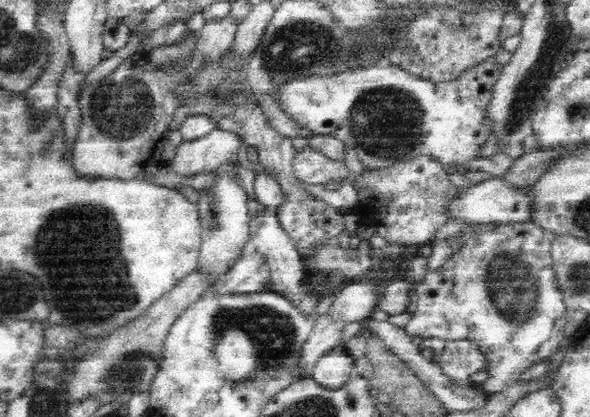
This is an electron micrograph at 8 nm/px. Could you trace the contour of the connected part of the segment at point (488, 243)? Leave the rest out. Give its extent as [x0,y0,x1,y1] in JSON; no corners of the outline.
[404,213,570,398]

